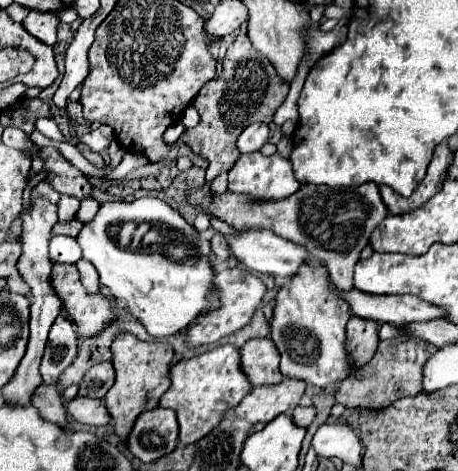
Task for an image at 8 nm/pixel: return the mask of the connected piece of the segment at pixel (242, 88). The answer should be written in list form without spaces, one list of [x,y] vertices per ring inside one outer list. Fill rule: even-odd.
[[[240,32],[236,40],[230,44],[224,60],[222,60],[222,72],[212,82],[204,84],[200,94],[192,100],[194,108],[200,114],[200,122],[196,128],[184,130],[182,140],[186,146],[192,148],[194,154],[204,154],[210,162],[206,170],[206,182],[210,184],[218,174],[228,172],[232,168],[232,162],[240,156],[236,148],[236,138],[240,132],[254,124],[264,122],[270,124],[274,112],[288,96],[288,82],[284,82],[272,62],[258,54],[250,40],[246,38],[246,32]]]

